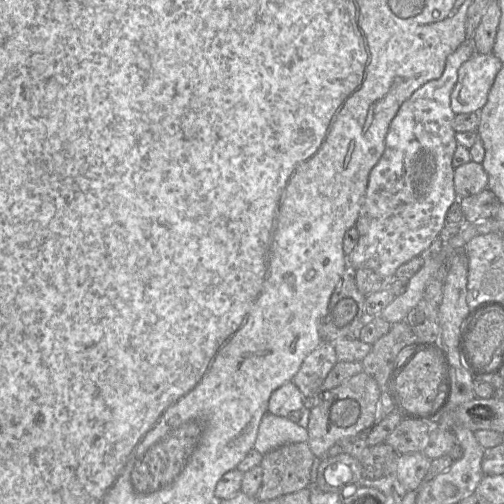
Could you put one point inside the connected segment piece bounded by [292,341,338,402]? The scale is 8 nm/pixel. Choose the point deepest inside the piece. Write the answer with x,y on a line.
316,366

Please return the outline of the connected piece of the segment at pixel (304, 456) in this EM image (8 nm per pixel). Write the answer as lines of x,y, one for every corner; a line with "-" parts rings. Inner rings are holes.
308,442
285,444
264,454
260,463
262,484
256,499
272,500
309,487
314,460

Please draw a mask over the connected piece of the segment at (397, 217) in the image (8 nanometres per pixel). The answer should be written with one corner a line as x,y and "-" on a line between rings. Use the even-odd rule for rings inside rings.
466,39
447,57
442,75
418,88
392,119
384,152
369,173
355,224
358,242
348,256
350,270
369,268
383,278
391,278
398,267
419,256
439,236
449,208
459,199
452,165
458,143
453,129
456,114
451,109
451,92
459,68
474,52
472,40

